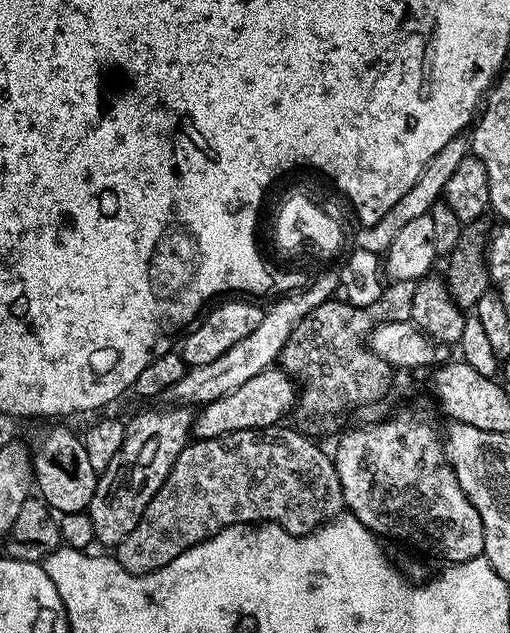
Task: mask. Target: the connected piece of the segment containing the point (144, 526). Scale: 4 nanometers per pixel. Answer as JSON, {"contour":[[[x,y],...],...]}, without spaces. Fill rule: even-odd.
{"contour":[[[273,426],[271,428],[255,428],[254,430],[238,430],[225,436],[219,436],[218,438],[206,438],[205,440],[193,439],[188,443],[178,454],[178,458],[170,470],[166,482],[162,482],[162,486],[154,494],[152,501],[144,507],[144,513],[138,522],[138,526],[134,526],[134,530],[130,530],[130,534],[126,534],[124,541],[116,545],[114,559],[120,563],[122,570],[126,570],[131,576],[145,576],[146,574],[150,574],[154,570],[158,570],[162,566],[174,562],[174,558],[178,558],[183,552],[190,550],[196,544],[202,543],[203,540],[210,539],[216,532],[220,532],[224,528],[231,528],[234,524],[255,526],[271,522],[277,524],[282,530],[286,530],[292,536],[309,536],[320,525],[328,523],[329,520],[335,520],[337,516],[341,515],[345,511],[344,495],[342,494],[342,482],[338,478],[335,459],[329,453],[327,456],[310,437],[303,436],[302,433],[295,432],[292,428],[284,427]]]}

